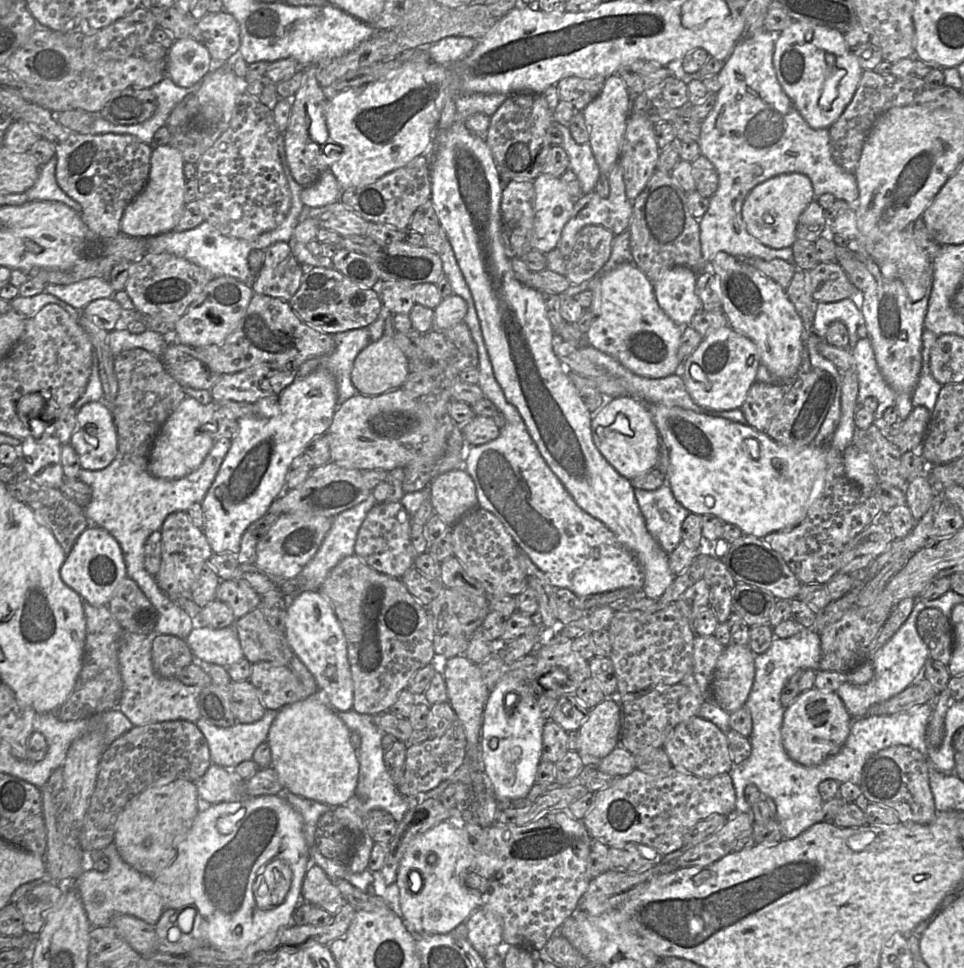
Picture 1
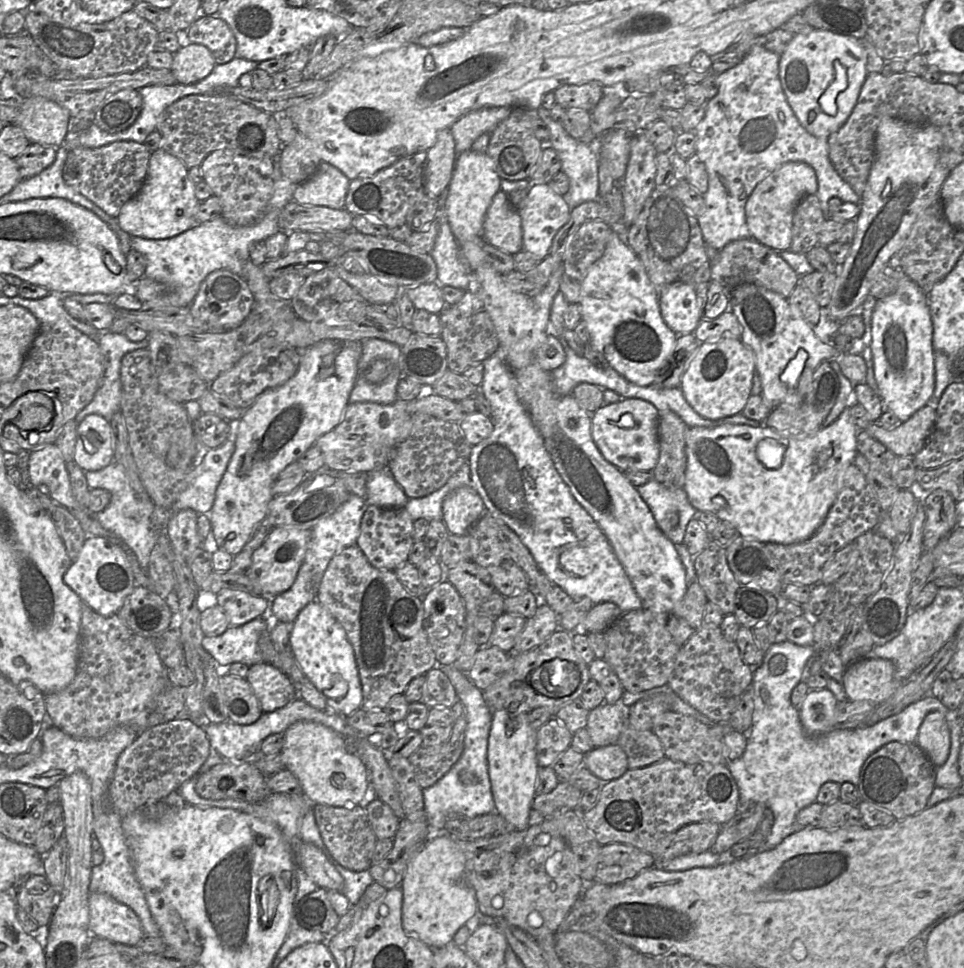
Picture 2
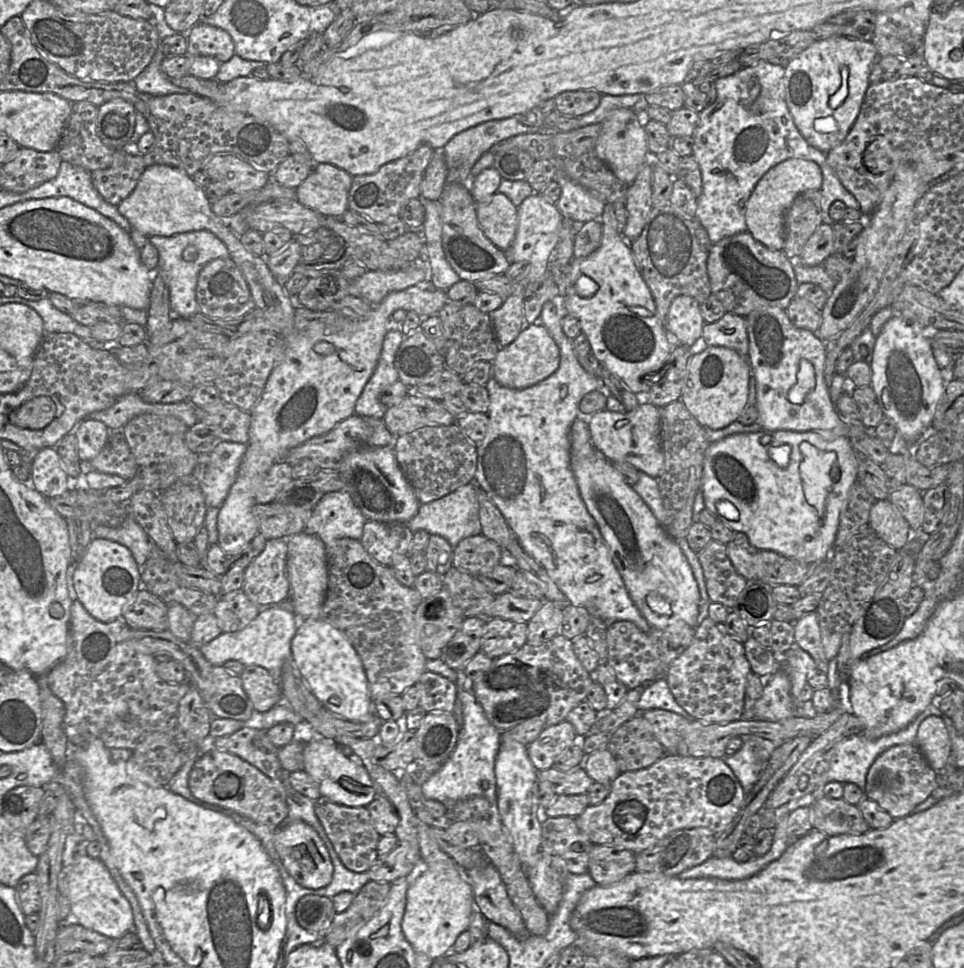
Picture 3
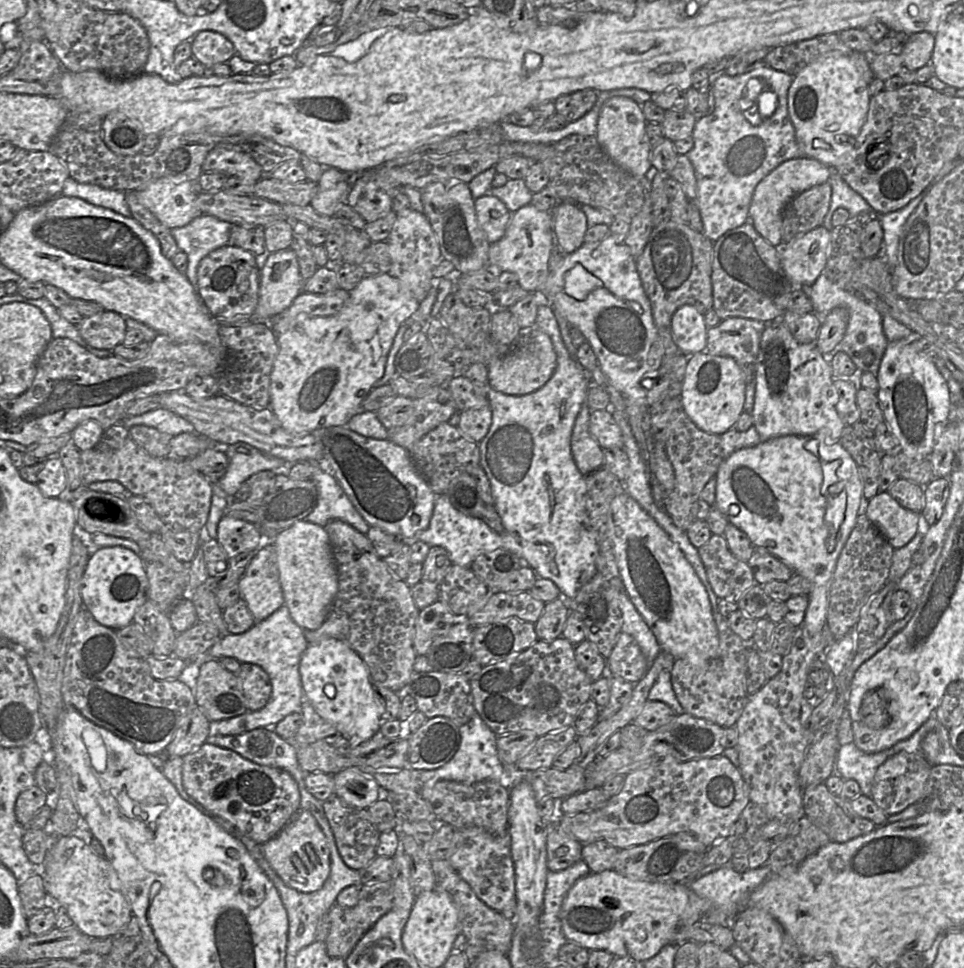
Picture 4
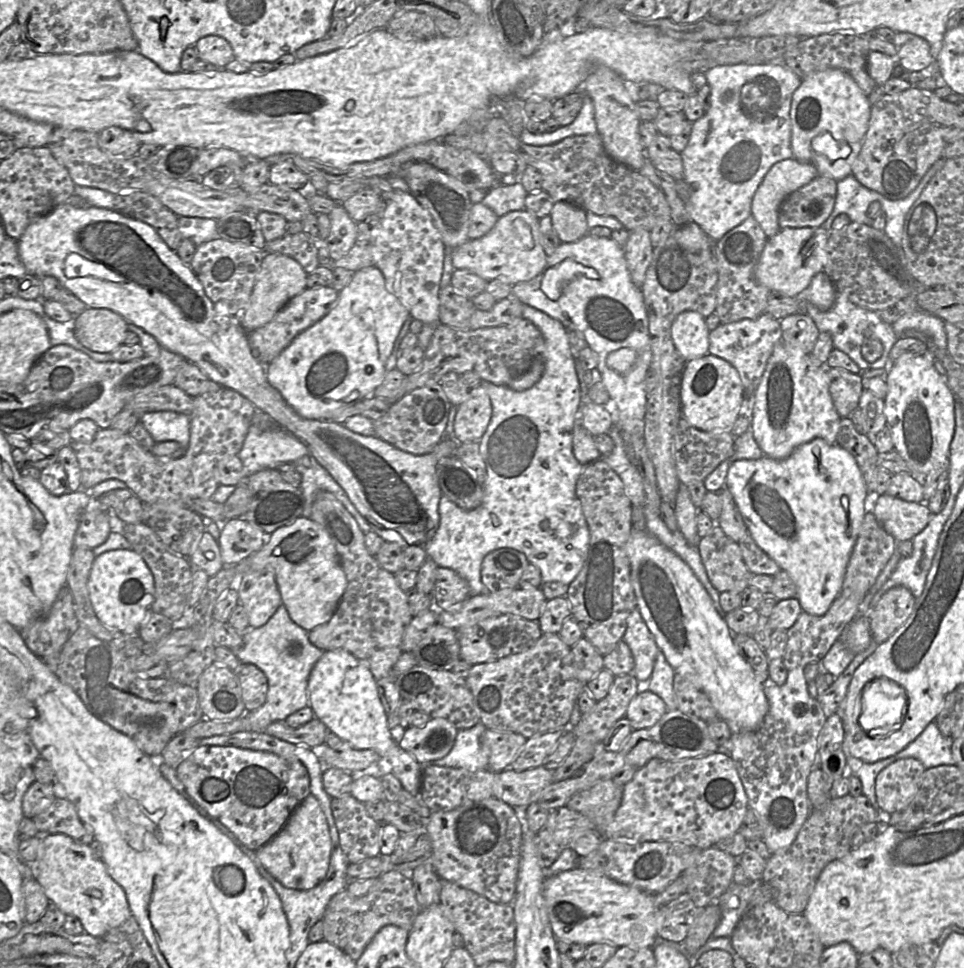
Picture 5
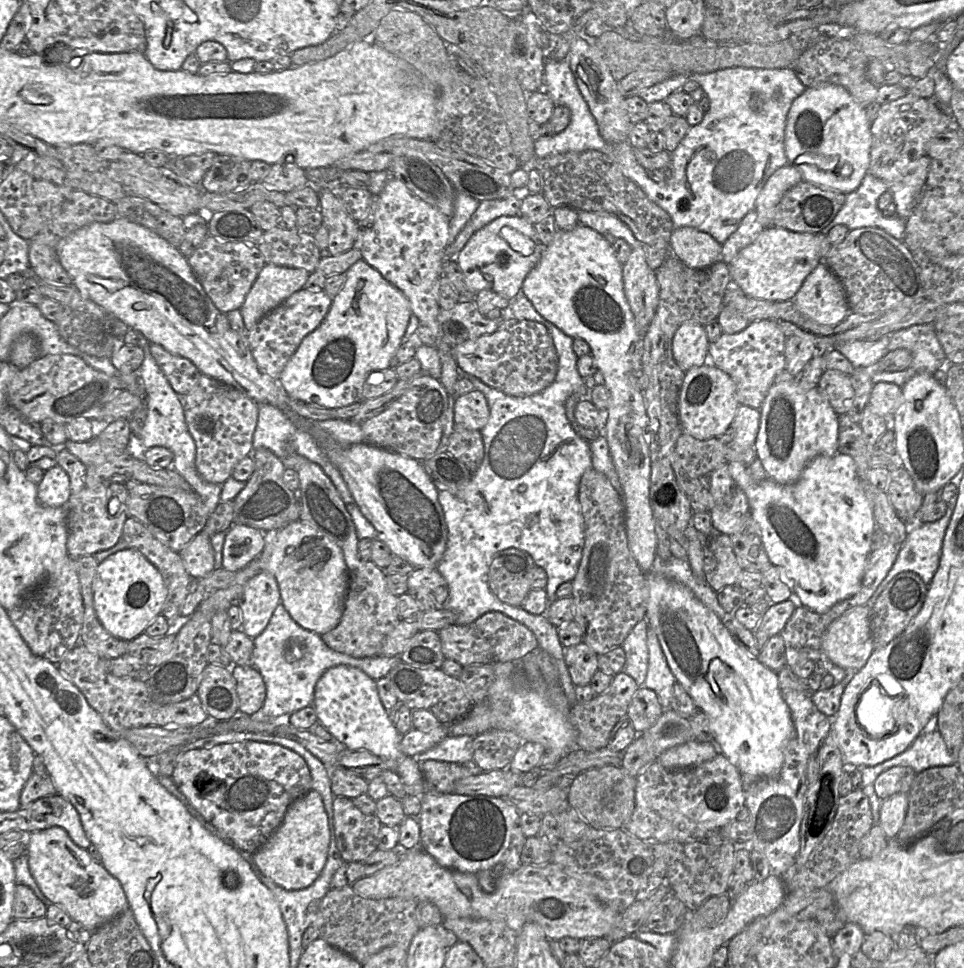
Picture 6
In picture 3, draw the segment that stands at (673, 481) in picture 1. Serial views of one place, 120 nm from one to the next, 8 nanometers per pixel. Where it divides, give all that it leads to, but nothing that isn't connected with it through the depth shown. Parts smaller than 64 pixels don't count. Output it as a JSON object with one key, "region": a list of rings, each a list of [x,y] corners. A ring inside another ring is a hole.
{"region":[[[762,430],[755,433],[733,434],[717,442],[711,443],[705,452],[700,490],[703,492],[705,508],[734,532],[745,533],[749,543],[757,550],[774,551],[785,557],[812,564],[830,559],[841,511],[846,505],[852,485],[857,480],[858,464],[852,442],[849,438],[838,436],[833,440],[825,440],[816,431],[797,432],[778,430],[767,432]]]}

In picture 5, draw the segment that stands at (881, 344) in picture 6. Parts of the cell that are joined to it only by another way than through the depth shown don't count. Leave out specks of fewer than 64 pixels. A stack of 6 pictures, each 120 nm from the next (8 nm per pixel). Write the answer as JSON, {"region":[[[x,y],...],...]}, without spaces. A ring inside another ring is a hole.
{"region":[[[841,292],[836,293],[833,307],[827,311],[821,311],[807,300],[799,300],[804,305],[804,311],[815,322],[818,330],[831,335],[833,346],[846,353],[860,368],[861,371],[867,369],[885,368],[888,371],[889,353],[898,339],[892,325],[888,324],[879,317],[876,311],[862,308],[852,303],[846,295]],[[871,330],[883,345],[882,356],[875,362],[867,362],[861,354],[862,345],[865,340],[865,331]]]}

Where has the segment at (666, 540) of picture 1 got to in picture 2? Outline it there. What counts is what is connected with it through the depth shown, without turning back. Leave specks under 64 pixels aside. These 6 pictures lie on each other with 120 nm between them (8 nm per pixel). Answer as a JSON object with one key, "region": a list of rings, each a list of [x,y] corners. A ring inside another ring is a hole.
{"region":[[[654,478],[636,488],[651,510],[660,530],[676,546],[686,571],[688,586],[696,582],[695,557],[688,552],[683,542],[686,527],[695,517],[697,510],[690,504],[686,492],[682,488],[668,488]],[[671,513],[678,514],[679,521],[676,526],[670,525]]]}

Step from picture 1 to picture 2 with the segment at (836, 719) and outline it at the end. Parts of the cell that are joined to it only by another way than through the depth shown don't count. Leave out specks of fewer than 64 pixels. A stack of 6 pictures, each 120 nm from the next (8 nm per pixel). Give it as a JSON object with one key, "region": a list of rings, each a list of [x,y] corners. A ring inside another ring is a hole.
{"region":[[[810,690],[799,708],[801,724],[810,736],[824,734],[834,729],[834,716],[838,700],[828,690]]]}

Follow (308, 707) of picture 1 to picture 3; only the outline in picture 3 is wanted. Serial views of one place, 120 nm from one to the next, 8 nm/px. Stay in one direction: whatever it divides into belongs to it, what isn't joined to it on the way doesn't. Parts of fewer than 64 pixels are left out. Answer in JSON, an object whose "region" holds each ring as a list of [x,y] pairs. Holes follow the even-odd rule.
{"region":[[[314,737],[303,750],[304,771],[318,784],[321,796],[348,807],[367,807],[377,796],[371,778],[362,765],[343,755],[333,740]]]}

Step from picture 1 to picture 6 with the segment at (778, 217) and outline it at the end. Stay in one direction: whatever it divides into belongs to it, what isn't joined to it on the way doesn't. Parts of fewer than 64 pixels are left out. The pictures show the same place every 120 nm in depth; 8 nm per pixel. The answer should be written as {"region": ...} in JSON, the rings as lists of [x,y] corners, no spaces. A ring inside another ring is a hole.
{"region":[[[791,164],[777,169],[768,178],[756,199],[754,208],[765,228],[773,226],[775,209],[785,192],[802,181],[802,174]]]}

